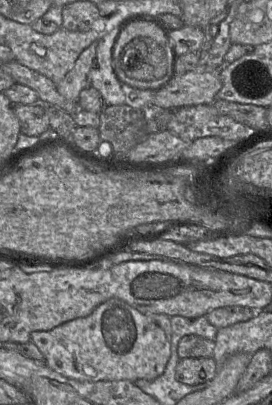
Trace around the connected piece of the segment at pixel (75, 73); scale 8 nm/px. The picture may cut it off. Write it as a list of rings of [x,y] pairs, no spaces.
[[[98,41],[82,51],[74,67],[57,84],[58,92],[69,101],[78,101],[83,89],[92,86],[90,70],[96,57]]]

